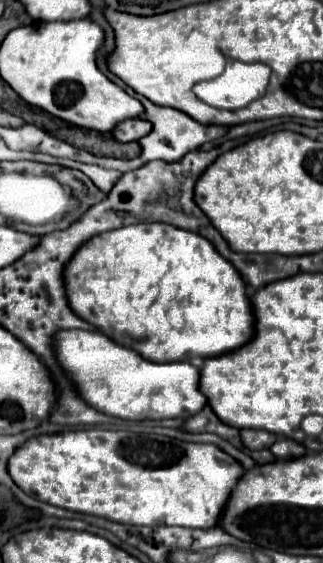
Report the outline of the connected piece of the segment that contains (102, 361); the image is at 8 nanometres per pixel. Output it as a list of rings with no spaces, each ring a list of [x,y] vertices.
[[[66,330],[58,332],[54,338],[54,348],[60,366],[66,370],[68,378],[78,386],[80,396],[96,410],[124,418],[124,420],[162,420],[162,418],[188,418],[188,414],[198,414],[206,404],[206,396],[200,392],[200,368],[190,362],[168,362],[156,364],[148,362],[136,350],[124,348],[116,344],[102,332],[86,332],[86,330]]]

